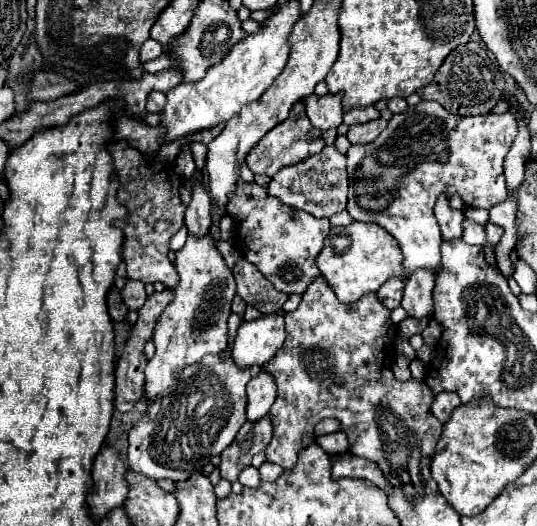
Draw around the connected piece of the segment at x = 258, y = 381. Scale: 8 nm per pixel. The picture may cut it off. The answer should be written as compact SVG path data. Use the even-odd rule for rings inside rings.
M260 372L256 378L252 378L246 386L248 404L246 404L246 418L248 422L258 422L264 418L270 410L270 406L276 400L276 384L272 376L266 372Z

